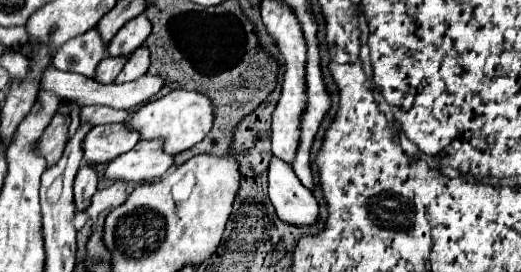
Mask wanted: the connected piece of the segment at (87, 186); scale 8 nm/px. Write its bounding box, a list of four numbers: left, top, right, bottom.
[74,165,98,211]

